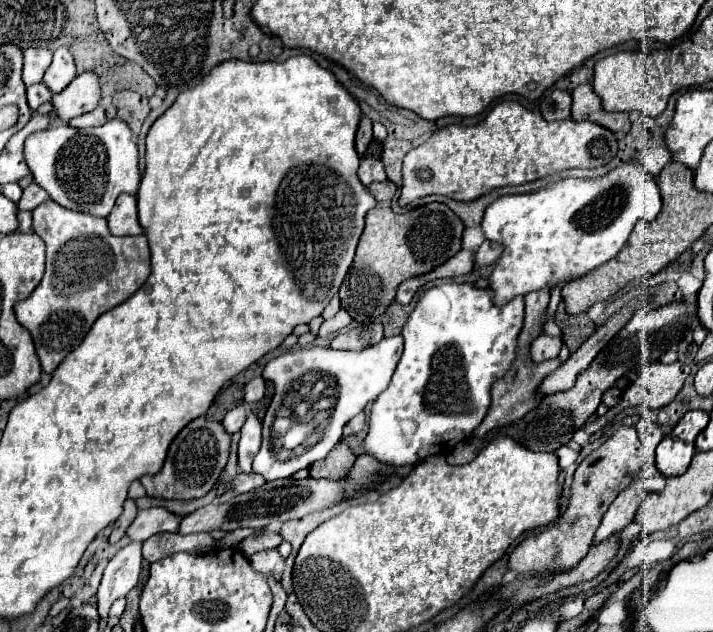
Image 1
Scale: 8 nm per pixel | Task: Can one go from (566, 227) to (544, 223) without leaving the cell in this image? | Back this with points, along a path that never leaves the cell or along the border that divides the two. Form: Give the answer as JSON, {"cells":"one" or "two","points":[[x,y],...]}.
{"cells":"one","points":[[554,226]]}

